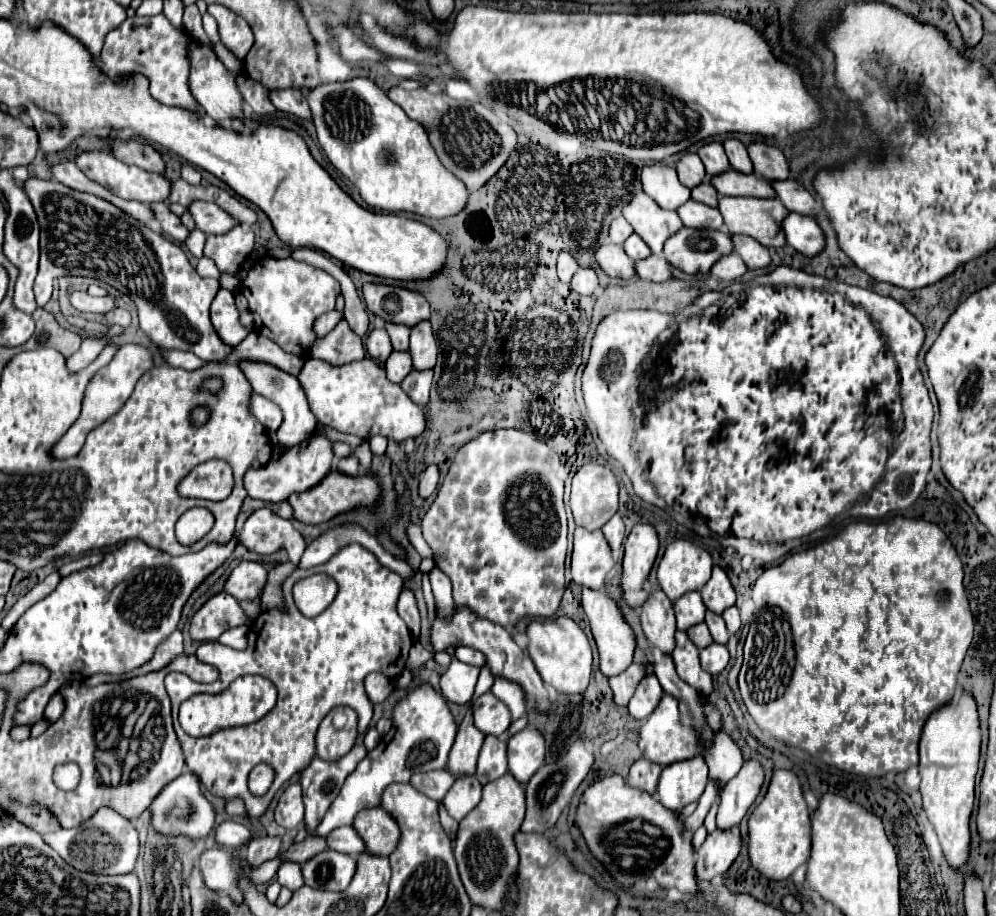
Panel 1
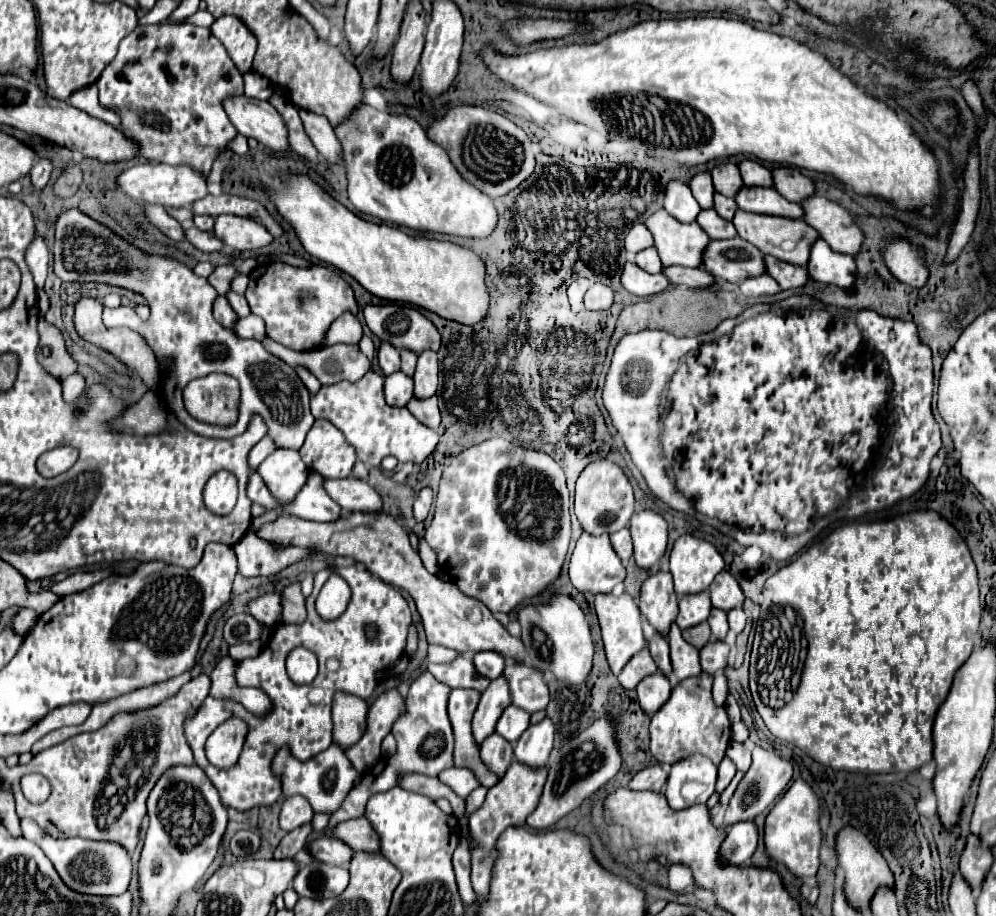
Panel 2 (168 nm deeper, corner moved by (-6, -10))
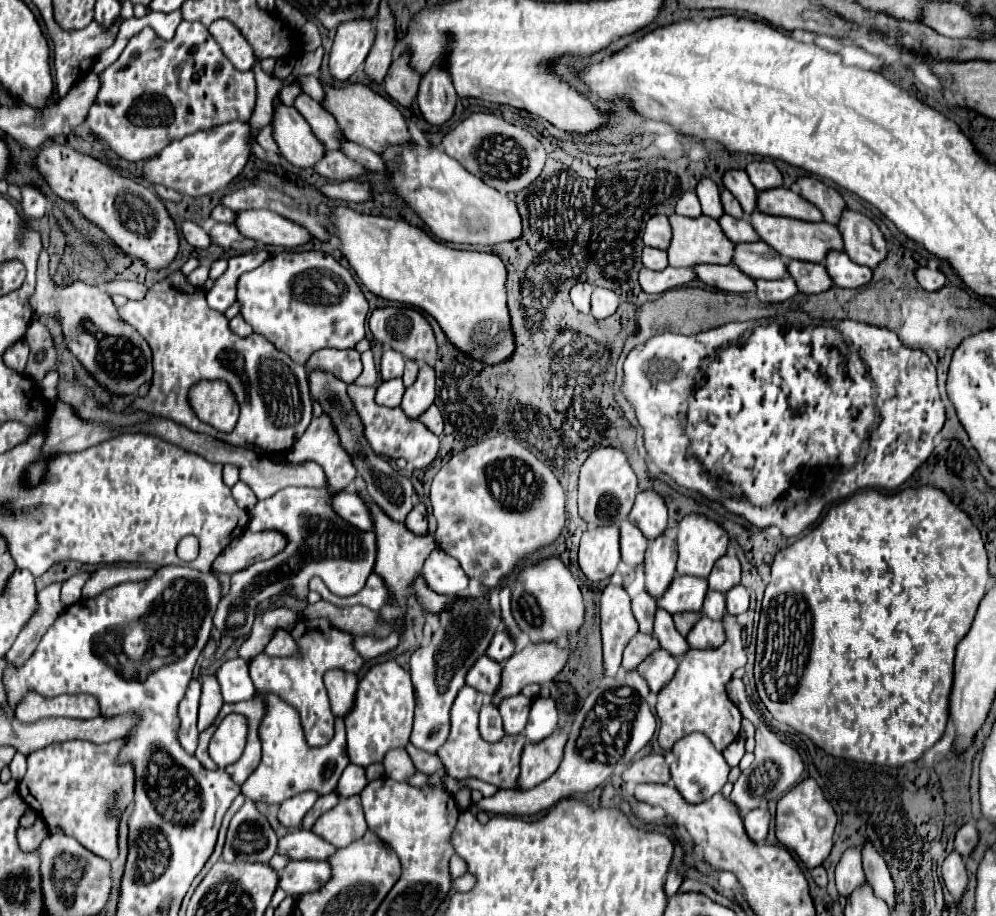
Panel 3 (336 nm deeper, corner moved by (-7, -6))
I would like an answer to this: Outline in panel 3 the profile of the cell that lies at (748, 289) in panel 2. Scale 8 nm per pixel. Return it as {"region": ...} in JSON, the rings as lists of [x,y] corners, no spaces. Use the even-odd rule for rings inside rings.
{"region":[[[791,276],[781,278],[781,280],[757,280],[757,298],[761,302],[785,302],[789,298],[793,298],[799,288],[795,284],[795,280],[791,280]]]}

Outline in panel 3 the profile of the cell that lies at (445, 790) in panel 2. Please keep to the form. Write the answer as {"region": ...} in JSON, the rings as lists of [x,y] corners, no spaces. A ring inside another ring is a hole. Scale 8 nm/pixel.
{"region":[[[395,748],[395,752],[387,752],[385,772],[389,778],[399,780],[399,782],[405,782],[415,772],[415,766],[413,766],[409,754],[405,752],[405,748]]]}

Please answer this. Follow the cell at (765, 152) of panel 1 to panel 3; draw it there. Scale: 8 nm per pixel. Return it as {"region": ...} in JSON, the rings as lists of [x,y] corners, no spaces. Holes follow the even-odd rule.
{"region":[[[799,178],[797,184],[801,186],[801,196],[813,202],[823,212],[825,222],[837,224],[841,220],[841,214],[847,210],[847,204],[837,190],[825,186],[815,178]]]}

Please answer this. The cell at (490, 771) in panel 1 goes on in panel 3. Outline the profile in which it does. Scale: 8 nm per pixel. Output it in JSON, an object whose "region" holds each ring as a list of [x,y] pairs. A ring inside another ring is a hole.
{"region":[[[485,702],[481,706],[481,712],[479,712],[479,732],[481,732],[483,740],[489,740],[489,742],[497,742],[497,740],[501,740],[505,736],[499,710],[491,702]]]}

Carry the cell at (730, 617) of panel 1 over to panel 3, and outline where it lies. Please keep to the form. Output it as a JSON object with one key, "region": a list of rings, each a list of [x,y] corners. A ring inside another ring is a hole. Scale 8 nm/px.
{"region":[[[737,584],[735,588],[727,590],[725,600],[727,600],[727,612],[733,614],[733,616],[743,614],[749,608],[749,592],[743,584]]]}

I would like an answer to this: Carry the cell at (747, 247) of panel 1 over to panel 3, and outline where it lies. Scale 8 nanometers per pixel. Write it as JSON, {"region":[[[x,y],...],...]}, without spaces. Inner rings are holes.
{"region":[[[793,260],[789,262],[787,268],[789,268],[789,276],[795,280],[799,292],[803,294],[819,294],[835,286],[823,264]]]}

